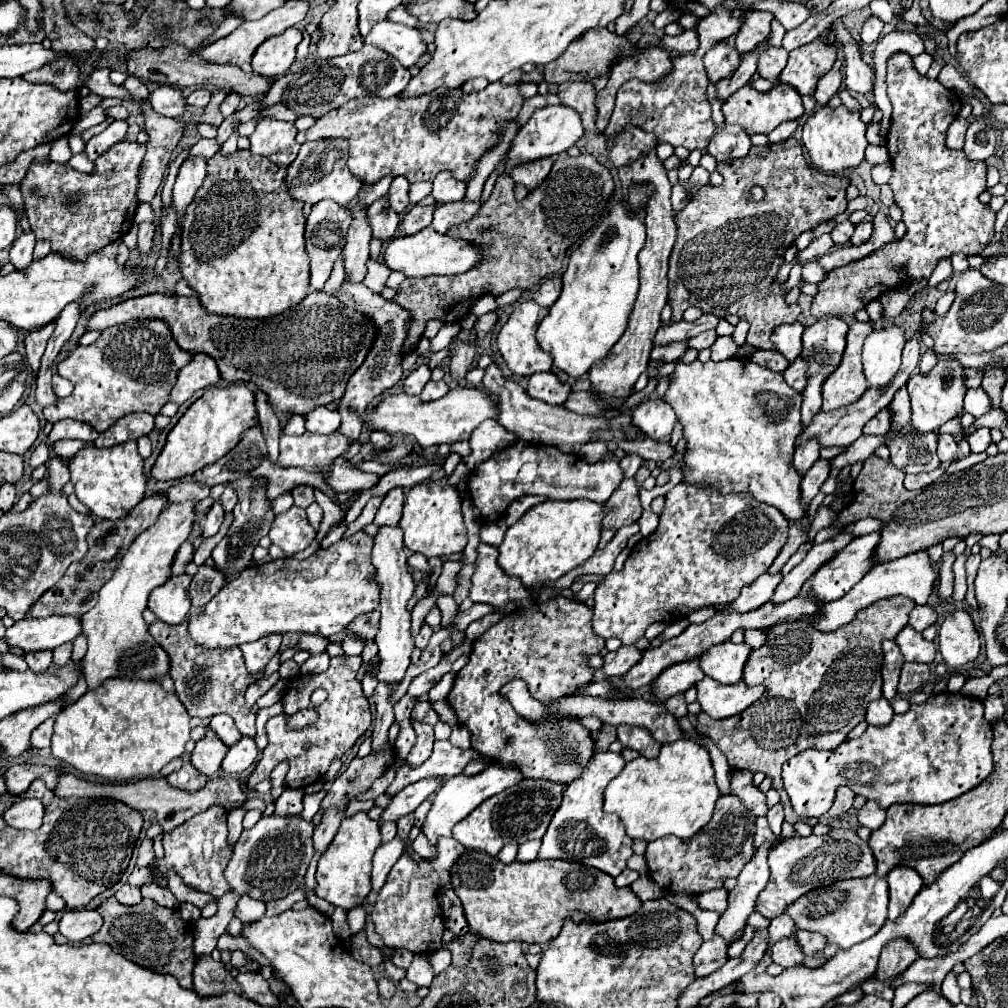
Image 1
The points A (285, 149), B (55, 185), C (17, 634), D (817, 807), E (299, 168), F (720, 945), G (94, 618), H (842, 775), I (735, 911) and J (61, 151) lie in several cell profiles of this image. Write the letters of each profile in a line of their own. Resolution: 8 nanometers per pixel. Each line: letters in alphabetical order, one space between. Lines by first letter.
A
B
C
D H
E
F
G
I
J

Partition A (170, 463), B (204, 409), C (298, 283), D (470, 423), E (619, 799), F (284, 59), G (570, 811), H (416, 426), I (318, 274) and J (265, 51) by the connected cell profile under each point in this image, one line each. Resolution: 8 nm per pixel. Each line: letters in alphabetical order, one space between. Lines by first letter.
A B
C
D H
E
F J
G
I

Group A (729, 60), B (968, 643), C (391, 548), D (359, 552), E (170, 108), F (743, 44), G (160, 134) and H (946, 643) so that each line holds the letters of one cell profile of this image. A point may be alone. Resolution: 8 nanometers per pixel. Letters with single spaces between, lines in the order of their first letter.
A
B H
C
D
E
F
G

